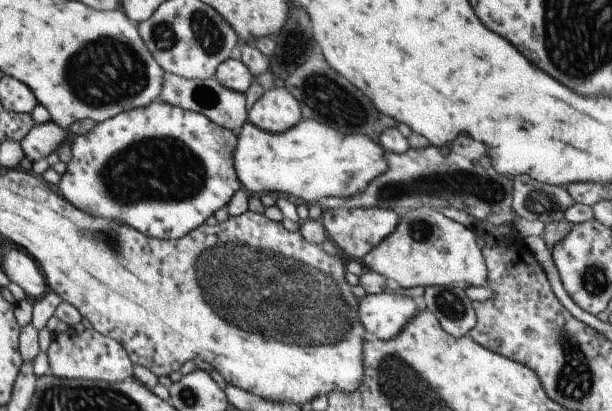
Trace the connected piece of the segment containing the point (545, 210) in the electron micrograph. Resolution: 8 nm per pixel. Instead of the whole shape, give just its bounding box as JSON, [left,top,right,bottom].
[511,174,576,225]

